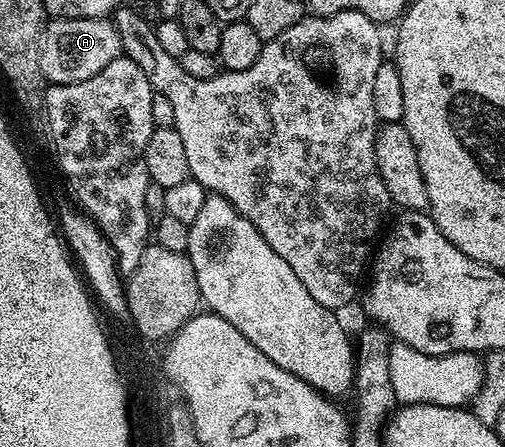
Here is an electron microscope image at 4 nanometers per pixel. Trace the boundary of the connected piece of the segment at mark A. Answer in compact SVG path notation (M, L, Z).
M54 18L45 27L42 48L42 72L45 81L51 85L69 86L81 83L106 68L111 60L121 57L121 37L118 36L115 23L105 18Z

